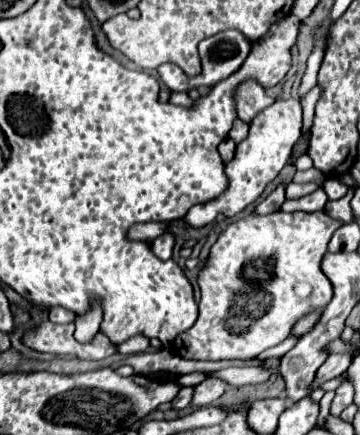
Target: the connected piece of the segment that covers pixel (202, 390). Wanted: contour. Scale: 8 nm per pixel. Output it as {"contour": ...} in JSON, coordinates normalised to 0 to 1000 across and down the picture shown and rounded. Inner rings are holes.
{"contour":[[[575,869],[558,883],[542,887],[542,910],[536,910],[536,933],[575,933],[592,929],[603,915],[614,915],[614,906],[631,897],[631,878],[608,874],[608,869]]]}

